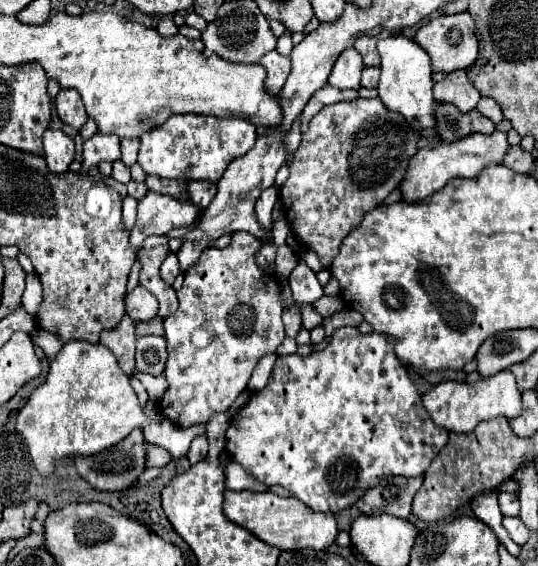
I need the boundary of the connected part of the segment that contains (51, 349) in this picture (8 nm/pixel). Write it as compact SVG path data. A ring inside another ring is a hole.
M34 328L34 330L30 332L30 336L32 336L32 338L36 340L36 344L44 350L44 354L48 356L48 360L52 360L52 358L60 352L60 348L62 348L62 344L64 344L58 334L46 332L46 330L42 330L42 328Z

